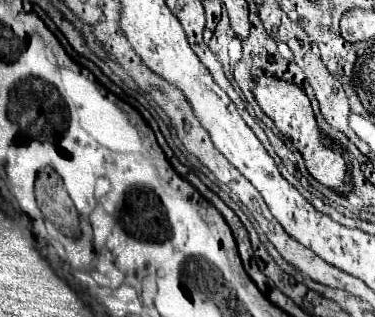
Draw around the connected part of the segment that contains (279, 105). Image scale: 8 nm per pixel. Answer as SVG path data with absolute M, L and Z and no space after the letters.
M261 76L253 88L253 96L255 96L255 102L259 104L259 108L275 122L277 130L283 136L287 136L293 142L293 146L299 150L309 174L315 180L319 180L321 184L325 184L327 188L333 188L333 190L339 188L347 174L347 164L343 160L343 148L335 142L327 144L327 146L321 142L321 132L317 128L307 94L291 82L283 82L275 76Z

